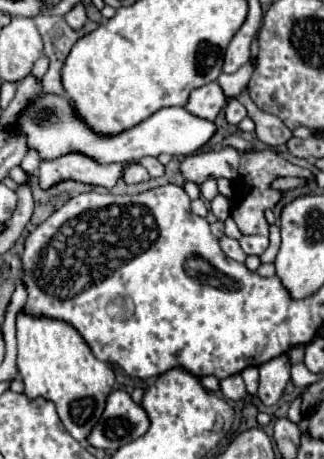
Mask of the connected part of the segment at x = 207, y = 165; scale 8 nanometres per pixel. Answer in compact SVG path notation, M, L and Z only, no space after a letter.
M223 148L187 156L181 164L183 176L195 184L203 184L209 176L235 180L237 168L239 168L239 152L235 148Z

